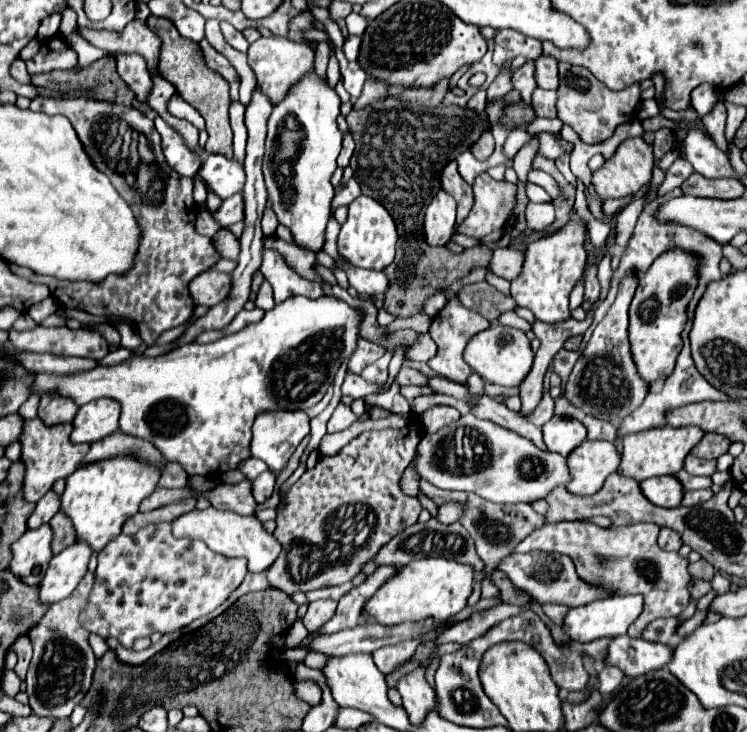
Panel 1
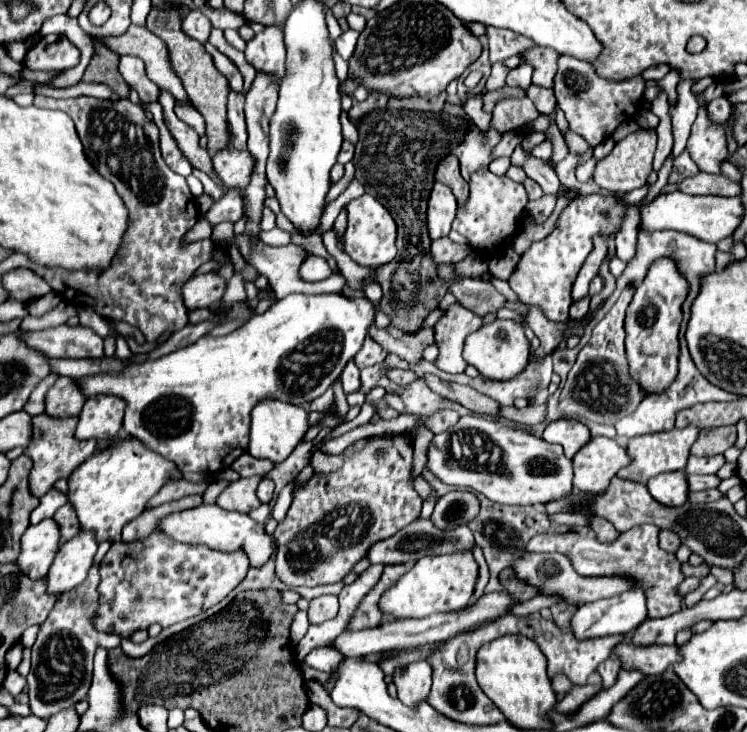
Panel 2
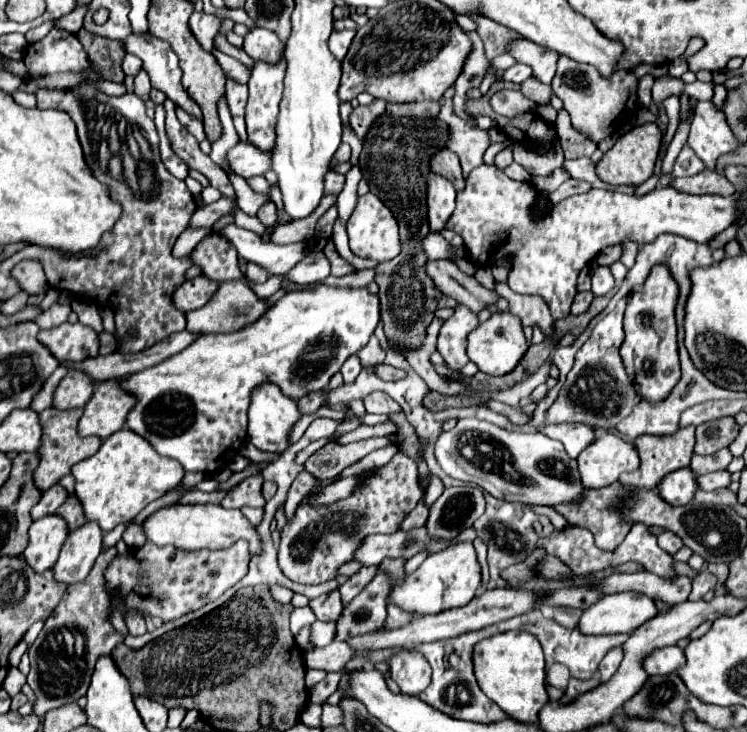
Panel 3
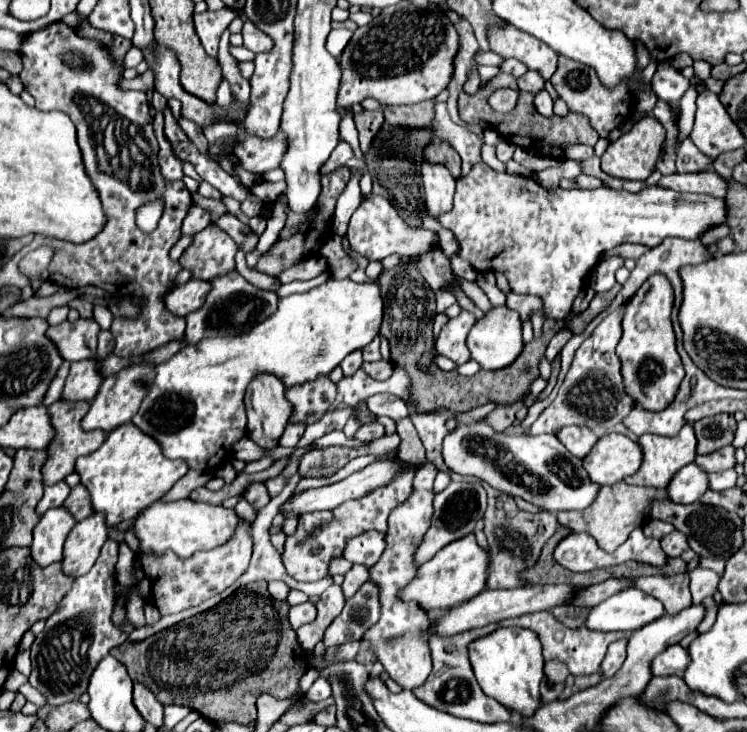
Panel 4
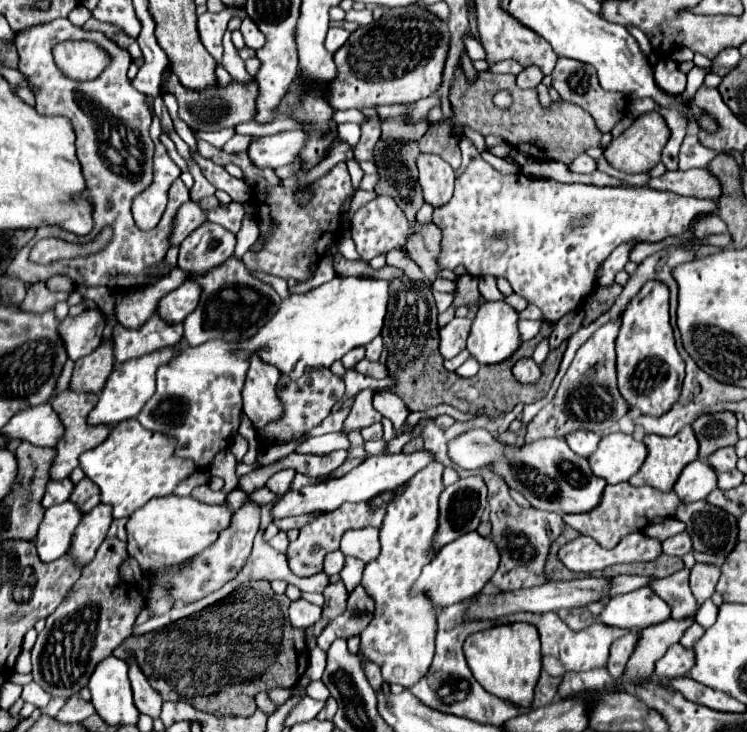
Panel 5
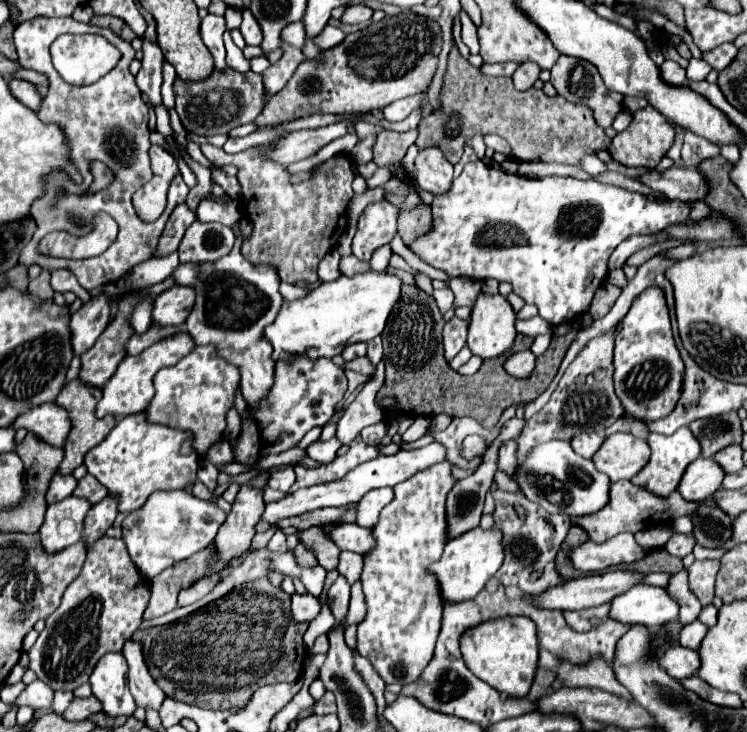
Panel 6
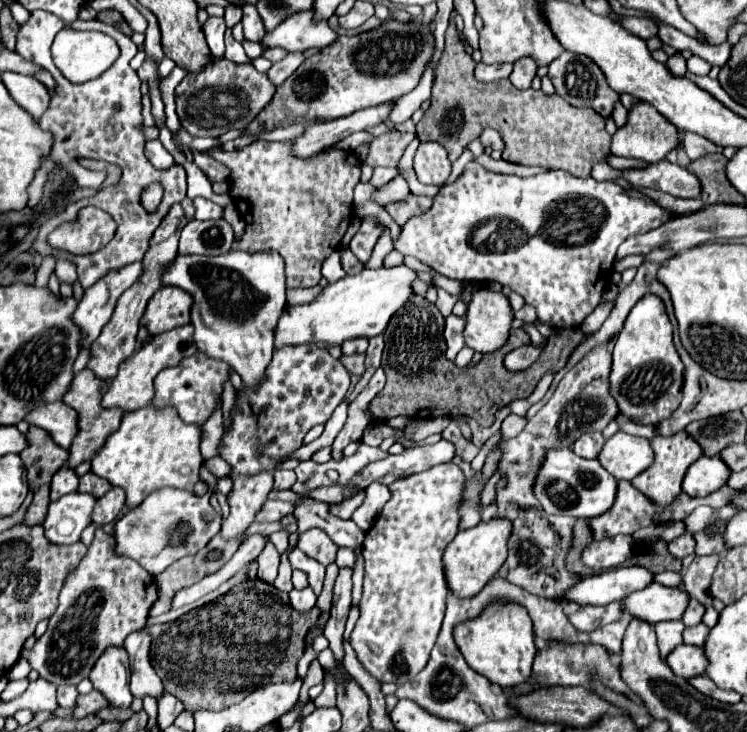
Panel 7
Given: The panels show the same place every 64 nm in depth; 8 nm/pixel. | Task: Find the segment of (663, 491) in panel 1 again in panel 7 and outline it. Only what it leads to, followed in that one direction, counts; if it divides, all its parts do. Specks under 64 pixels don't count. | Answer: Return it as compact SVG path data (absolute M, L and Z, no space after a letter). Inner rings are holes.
M702 456L700 460L696 460L692 464L692 468L688 468L688 472L684 476L682 492L686 492L688 496L702 498L706 494L720 490L726 484L728 476L730 476L730 470L718 456L714 456L714 458Z

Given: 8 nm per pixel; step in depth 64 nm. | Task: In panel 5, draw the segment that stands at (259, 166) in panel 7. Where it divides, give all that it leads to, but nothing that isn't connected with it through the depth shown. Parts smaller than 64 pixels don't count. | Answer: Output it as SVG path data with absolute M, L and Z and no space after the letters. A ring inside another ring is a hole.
M200 140L200 154L206 156L208 160L212 160L214 164L230 164L232 162L244 170L244 174L246 174L244 182L254 192L252 198L256 202L256 220L260 222L262 234L268 232L272 220L278 220L278 228L272 234L272 238L266 242L266 246L258 254L254 254L250 250L244 254L246 268L248 270L262 270L262 272L268 272L272 276L280 276L284 280L288 280L288 278L296 278L296 280L312 278L308 268L310 268L310 264L318 262L320 256L324 254L324 250L328 248L328 244L338 238L338 234L340 234L340 224L338 224L340 206L352 194L352 182L350 182L350 174L348 174L346 164L342 162L342 164L334 166L326 176L322 176L314 184L314 196L306 206L296 206L294 192L286 190L278 184L274 170L252 166L246 152L234 154L234 160L226 160L226 154L222 150ZM332 222L334 222L334 230L332 230Z

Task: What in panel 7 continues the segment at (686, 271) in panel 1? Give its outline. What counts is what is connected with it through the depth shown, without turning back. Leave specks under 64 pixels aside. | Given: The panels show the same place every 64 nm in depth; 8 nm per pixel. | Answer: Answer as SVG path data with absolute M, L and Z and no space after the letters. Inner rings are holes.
M642 296L642 300L638 300L632 312L628 314L622 330L616 334L616 344L614 344L610 392L616 398L620 412L630 416L636 424L656 426L664 418L672 416L672 412L678 408L682 400L682 374L684 374L684 364L672 344L672 324L668 320L664 302L658 296Z

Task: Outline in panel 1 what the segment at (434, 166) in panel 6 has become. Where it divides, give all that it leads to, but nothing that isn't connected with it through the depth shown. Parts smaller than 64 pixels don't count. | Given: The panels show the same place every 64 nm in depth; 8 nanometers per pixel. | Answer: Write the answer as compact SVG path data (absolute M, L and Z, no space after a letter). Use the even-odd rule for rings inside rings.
M440 190L424 214L424 240L430 246L444 246L454 234L456 202L450 194Z

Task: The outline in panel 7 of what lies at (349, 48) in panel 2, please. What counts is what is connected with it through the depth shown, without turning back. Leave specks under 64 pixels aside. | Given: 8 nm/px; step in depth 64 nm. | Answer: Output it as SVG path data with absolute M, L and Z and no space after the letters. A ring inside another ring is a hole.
M298 12L286 18L274 32L266 34L262 40L264 48L284 48L288 52L304 52L308 48L324 48L332 44L338 34L328 26L328 22L314 22L314 12Z

